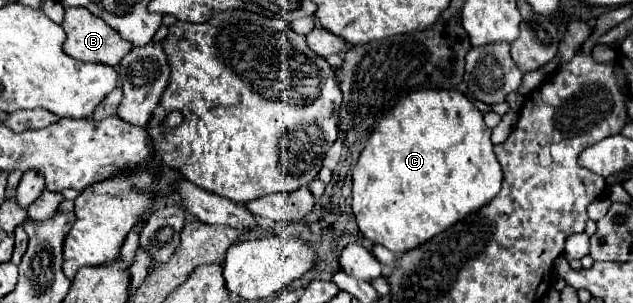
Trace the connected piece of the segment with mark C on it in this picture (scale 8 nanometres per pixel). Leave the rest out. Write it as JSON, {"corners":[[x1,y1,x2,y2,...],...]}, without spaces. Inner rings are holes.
{"corners":[[418,90,404,96,378,122,352,170,352,180,352,210,362,236,402,256,484,208,500,192,502,168,492,150,490,128,464,94,456,90]]}

